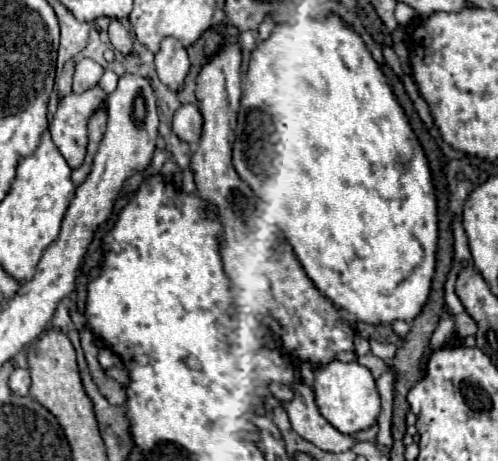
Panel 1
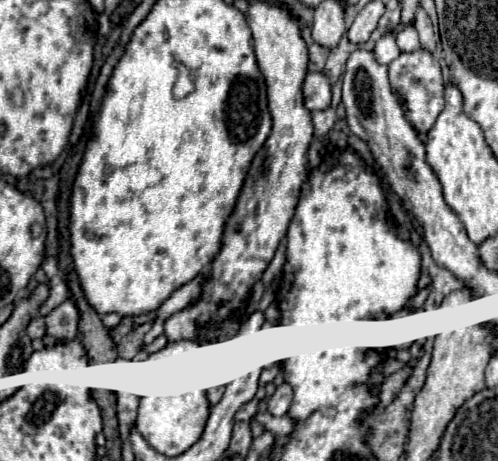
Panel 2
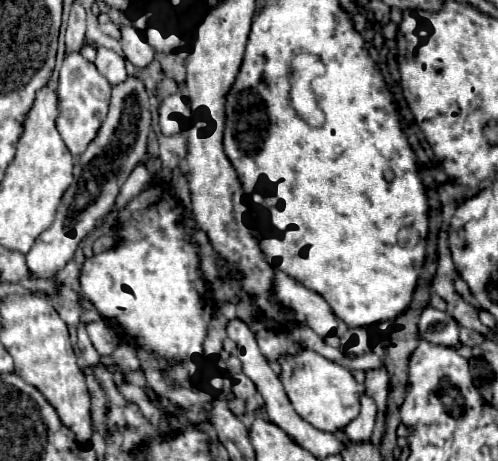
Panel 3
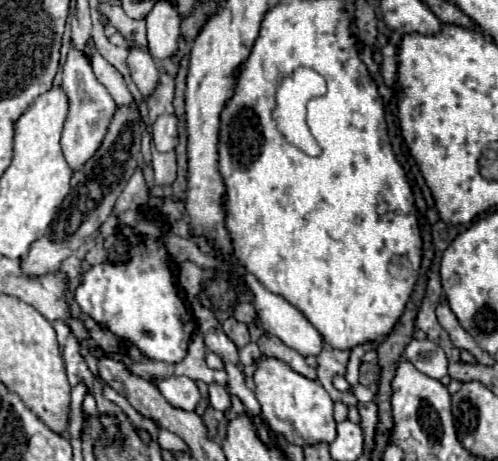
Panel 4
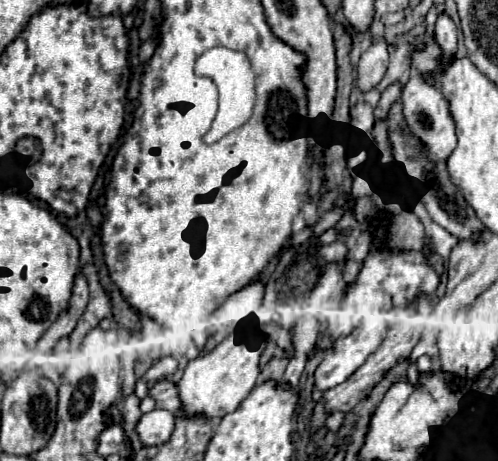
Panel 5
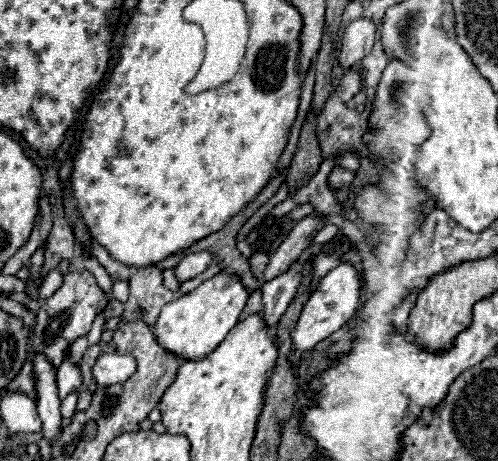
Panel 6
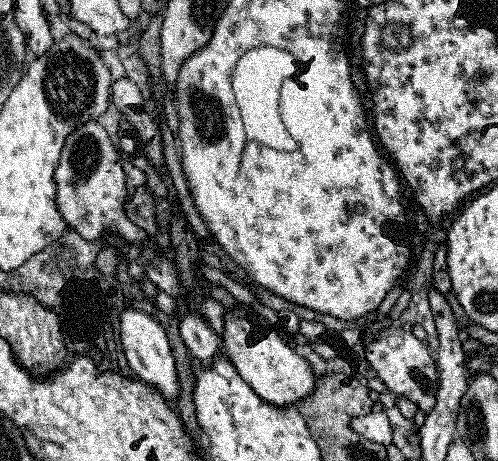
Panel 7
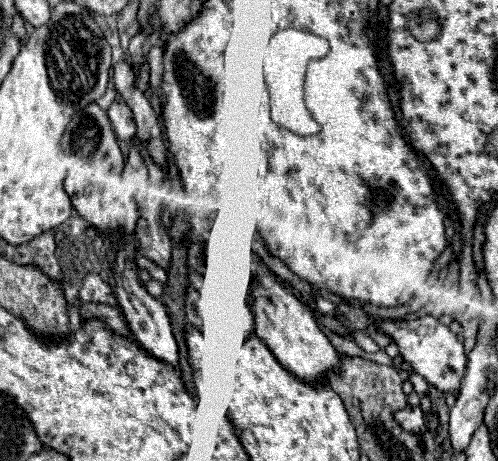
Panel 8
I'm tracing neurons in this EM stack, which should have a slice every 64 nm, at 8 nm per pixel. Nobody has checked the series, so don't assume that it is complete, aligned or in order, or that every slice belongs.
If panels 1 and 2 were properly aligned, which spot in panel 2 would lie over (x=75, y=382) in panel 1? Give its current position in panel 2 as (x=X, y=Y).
(x=437, y=376)

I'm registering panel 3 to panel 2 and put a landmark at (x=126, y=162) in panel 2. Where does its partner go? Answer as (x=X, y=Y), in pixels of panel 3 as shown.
(x=371, y=165)

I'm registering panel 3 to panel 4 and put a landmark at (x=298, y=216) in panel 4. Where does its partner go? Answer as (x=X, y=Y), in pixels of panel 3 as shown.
(x=304, y=193)

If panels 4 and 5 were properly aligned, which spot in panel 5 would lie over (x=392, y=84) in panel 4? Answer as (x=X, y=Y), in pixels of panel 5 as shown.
(x=129, y=69)

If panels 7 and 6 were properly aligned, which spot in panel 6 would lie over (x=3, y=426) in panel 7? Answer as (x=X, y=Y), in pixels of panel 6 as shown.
(x=473, y=385)

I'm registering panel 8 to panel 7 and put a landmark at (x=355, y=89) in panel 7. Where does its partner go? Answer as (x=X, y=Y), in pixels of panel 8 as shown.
(x=381, y=75)

